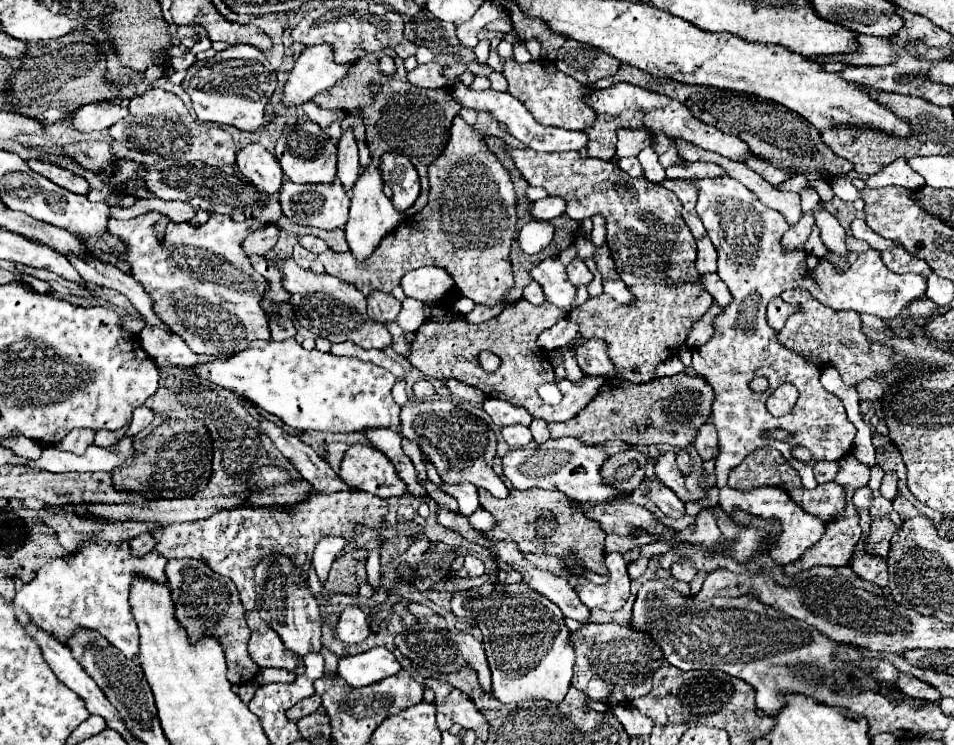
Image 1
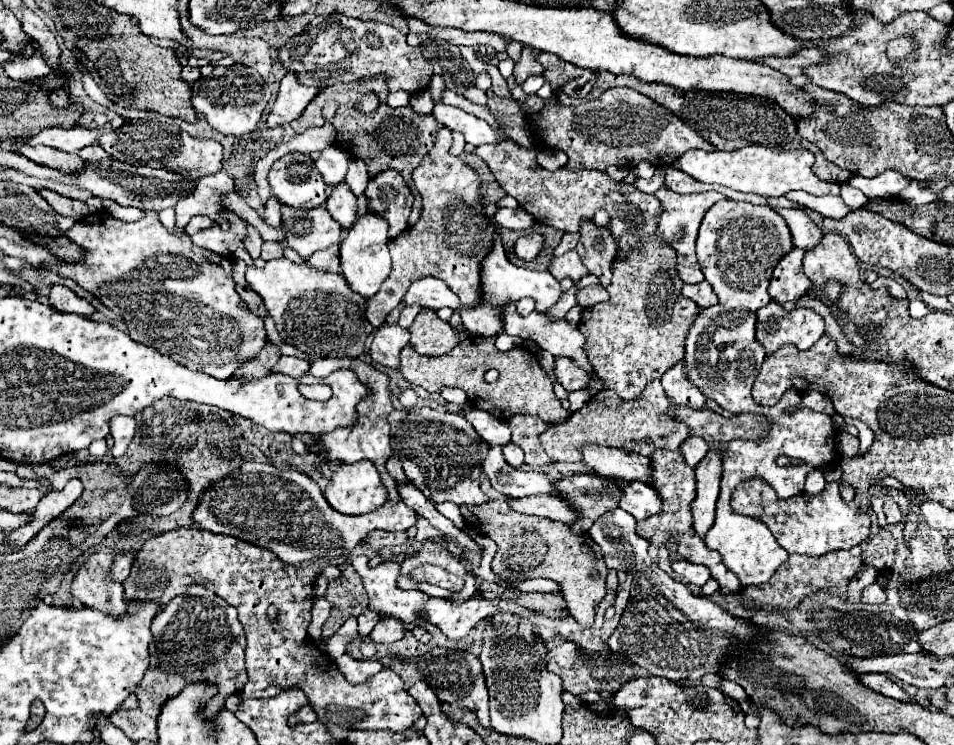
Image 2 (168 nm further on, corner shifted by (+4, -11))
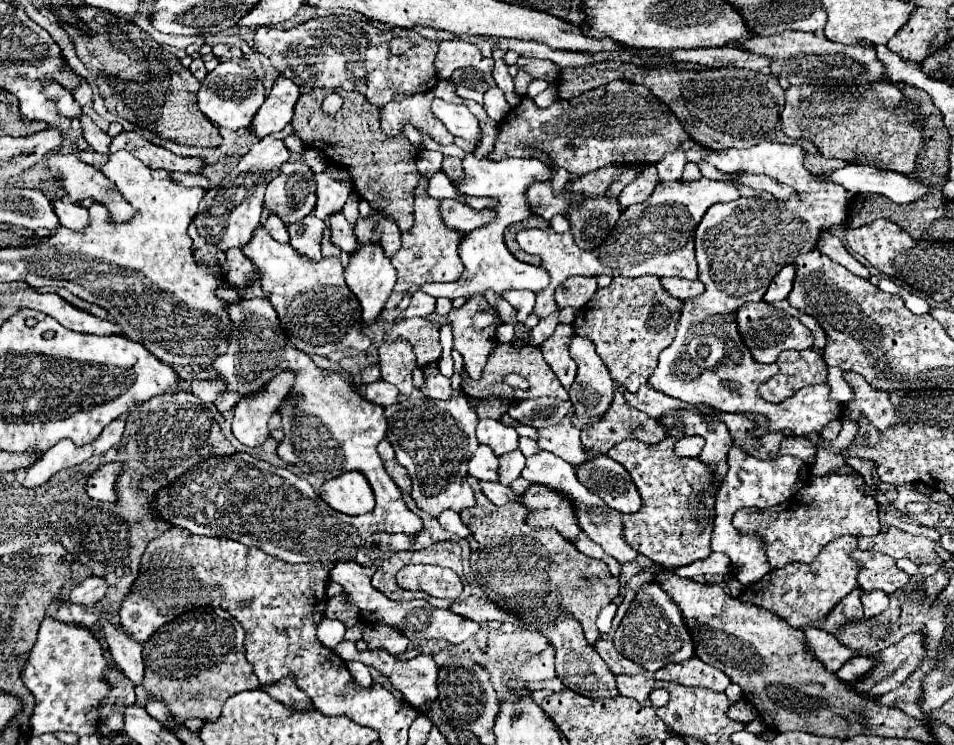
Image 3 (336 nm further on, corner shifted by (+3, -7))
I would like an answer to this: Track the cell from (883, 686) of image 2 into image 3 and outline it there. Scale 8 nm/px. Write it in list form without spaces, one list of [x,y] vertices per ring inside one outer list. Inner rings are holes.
[[[855,657],[837,671],[837,677],[841,677],[841,681],[845,681],[845,683],[853,683],[853,681],[859,681],[861,677],[865,677],[865,673],[869,673],[869,669],[873,669],[873,659]]]

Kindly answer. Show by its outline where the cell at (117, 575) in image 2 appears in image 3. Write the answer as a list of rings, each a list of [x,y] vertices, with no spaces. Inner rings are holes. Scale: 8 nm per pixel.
[[[87,577],[71,591],[69,599],[79,605],[95,605],[99,599],[105,597],[105,593],[107,593],[107,585],[105,581],[101,581],[101,577]]]

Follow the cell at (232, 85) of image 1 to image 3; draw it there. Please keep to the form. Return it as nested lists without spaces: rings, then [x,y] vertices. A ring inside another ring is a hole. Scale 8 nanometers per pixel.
[[[237,61],[219,63],[217,69],[207,73],[207,77],[201,81],[201,89],[197,93],[197,105],[211,119],[211,123],[219,127],[223,125],[233,131],[249,127],[253,115],[257,113],[263,101],[265,101],[265,87],[261,79],[251,69],[239,65]]]

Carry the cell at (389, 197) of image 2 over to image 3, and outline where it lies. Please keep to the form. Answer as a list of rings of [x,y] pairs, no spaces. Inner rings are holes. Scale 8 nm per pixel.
[[[373,209],[371,215],[357,219],[355,235],[359,243],[381,243],[389,257],[401,247],[399,227],[391,217],[385,217],[385,213],[377,213],[377,209]]]

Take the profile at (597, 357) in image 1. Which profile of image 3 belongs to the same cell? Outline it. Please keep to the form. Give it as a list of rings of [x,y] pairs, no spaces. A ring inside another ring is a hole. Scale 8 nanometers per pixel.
[[[559,323],[557,329],[553,331],[553,335],[541,345],[545,361],[549,363],[549,367],[559,377],[559,381],[565,389],[571,387],[571,383],[575,381],[575,375],[577,375],[577,363],[571,359],[571,355],[567,351],[567,341],[571,335],[573,335],[573,325]]]

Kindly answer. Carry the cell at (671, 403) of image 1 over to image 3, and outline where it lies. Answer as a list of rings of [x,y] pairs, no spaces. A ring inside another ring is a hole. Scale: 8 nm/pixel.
[[[617,385],[617,387],[615,387],[613,401],[611,401],[605,417],[601,417],[599,421],[593,421],[593,423],[589,423],[585,429],[581,429],[581,443],[583,443],[583,447],[585,447],[587,451],[591,451],[591,453],[607,453],[613,445],[617,445],[617,443],[621,443],[621,441],[627,441],[627,439],[637,439],[637,441],[649,443],[649,445],[667,439],[669,433],[667,433],[665,425],[661,425],[657,419],[645,415],[643,411],[631,407],[631,405],[625,401],[623,391],[625,391],[625,389]]]

